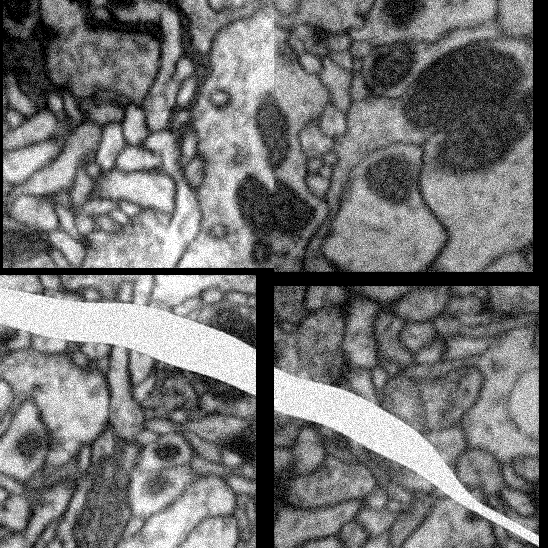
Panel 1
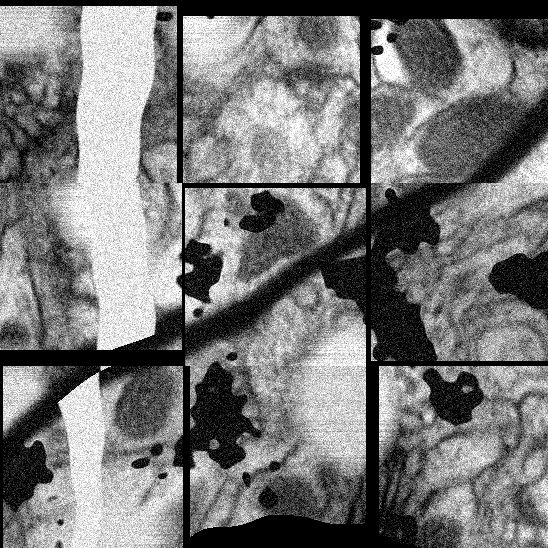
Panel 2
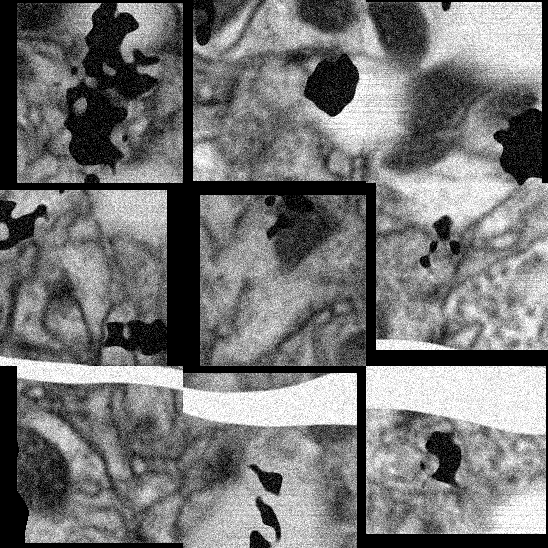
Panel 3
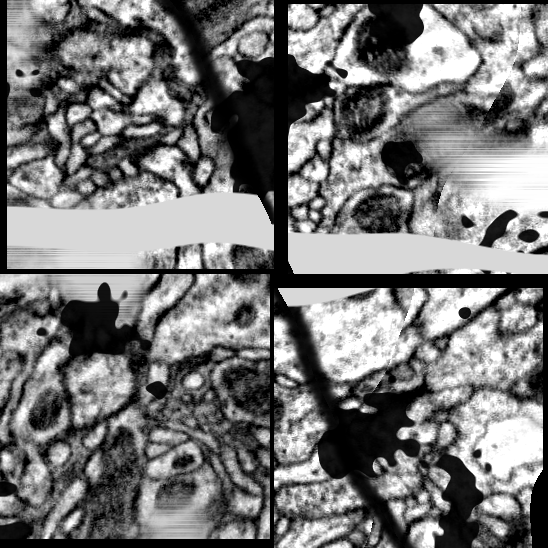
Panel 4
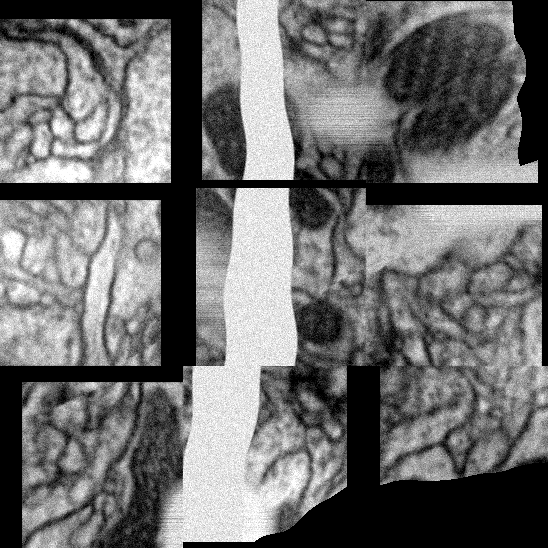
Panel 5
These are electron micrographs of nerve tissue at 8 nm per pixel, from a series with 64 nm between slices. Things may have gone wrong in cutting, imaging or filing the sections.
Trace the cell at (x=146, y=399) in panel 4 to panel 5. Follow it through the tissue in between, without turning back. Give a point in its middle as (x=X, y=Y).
(x=114, y=330)

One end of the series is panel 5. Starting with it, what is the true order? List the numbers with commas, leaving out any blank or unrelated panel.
5, 1, 4, 2, 3

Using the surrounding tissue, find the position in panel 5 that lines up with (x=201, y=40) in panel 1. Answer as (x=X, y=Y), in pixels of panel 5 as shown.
(x=113, y=78)

